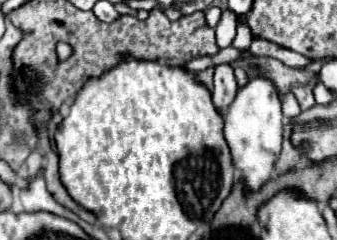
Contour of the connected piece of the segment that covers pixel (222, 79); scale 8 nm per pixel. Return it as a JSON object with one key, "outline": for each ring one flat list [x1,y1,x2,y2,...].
{"outline":[[219,64,215,68,215,90,213,90,213,104,219,112,223,112,223,108,227,108,235,94,237,94,237,82,233,76,233,68,229,64]]}

